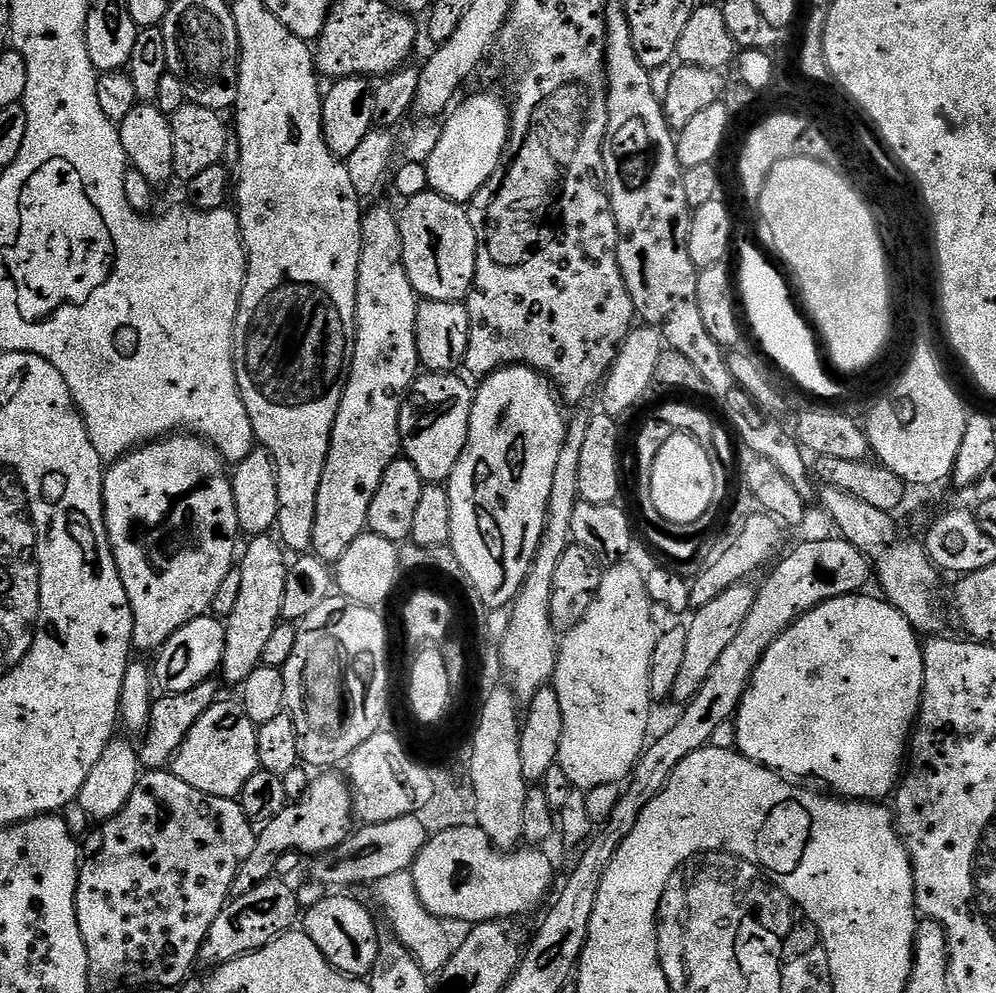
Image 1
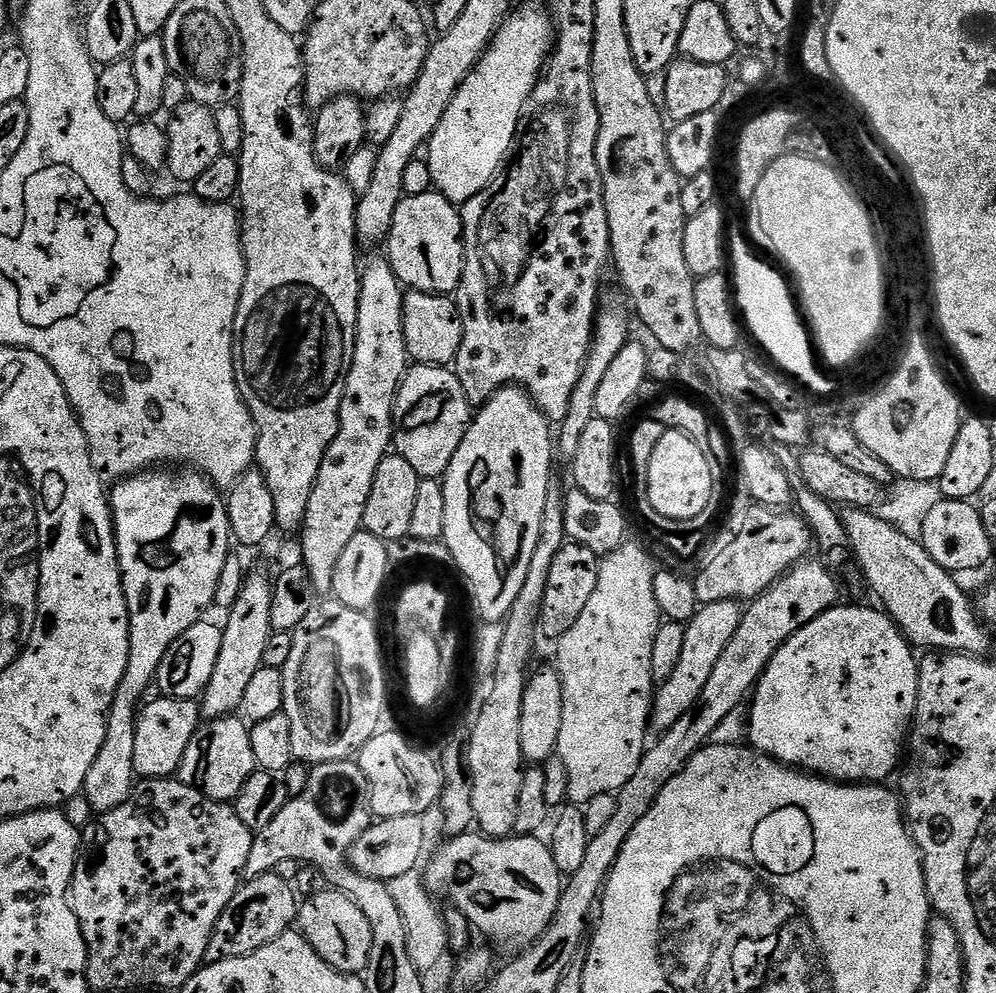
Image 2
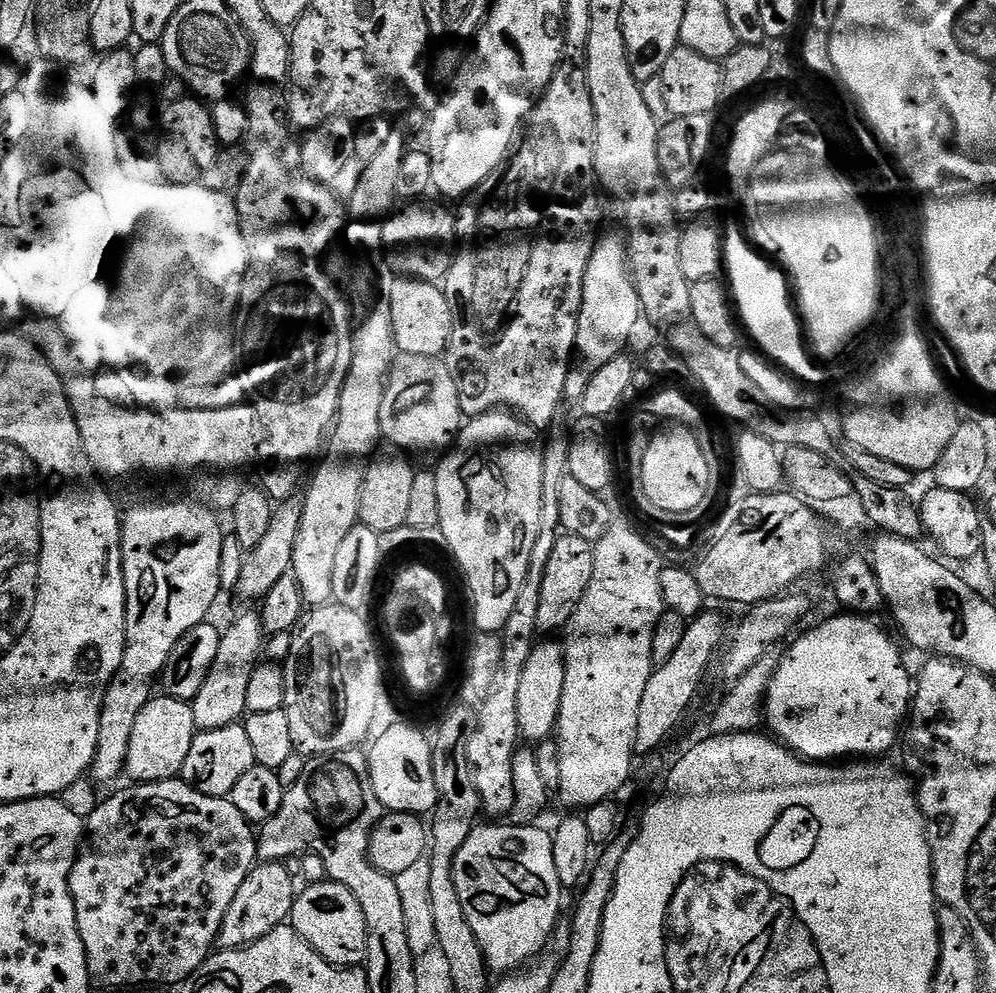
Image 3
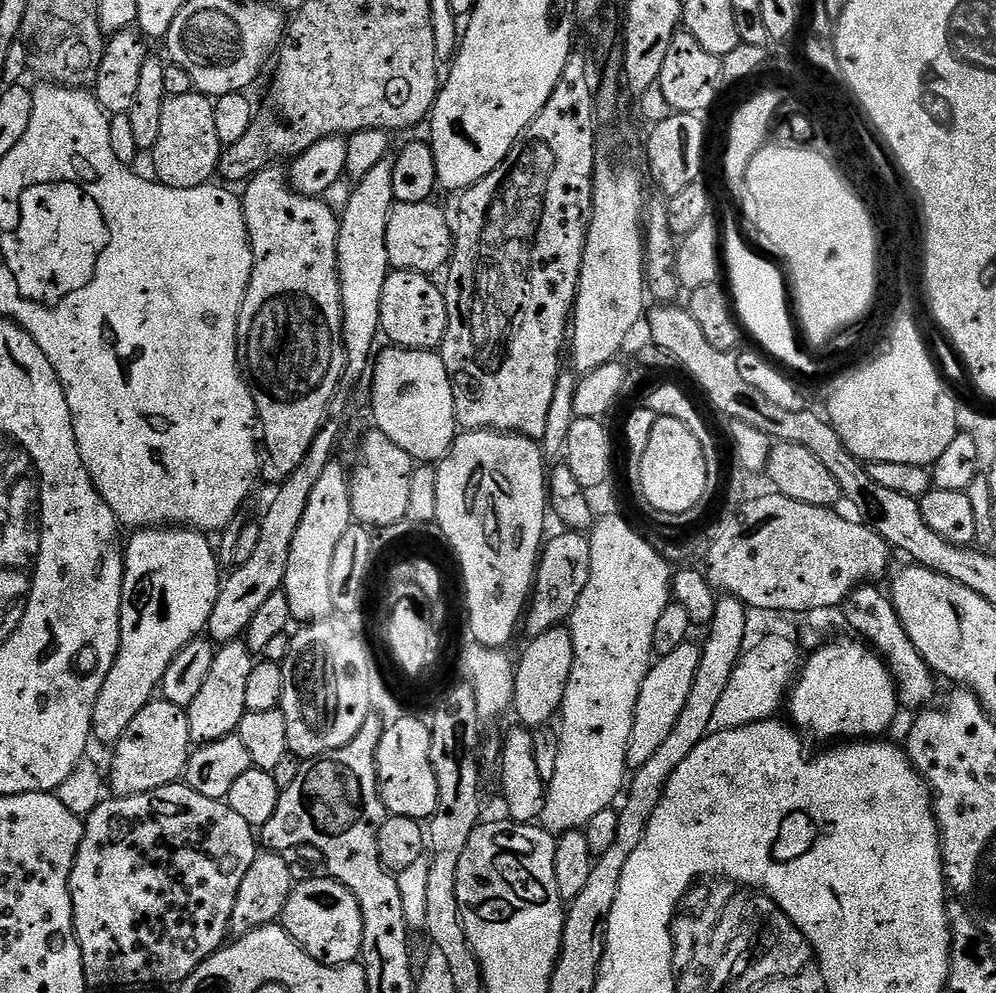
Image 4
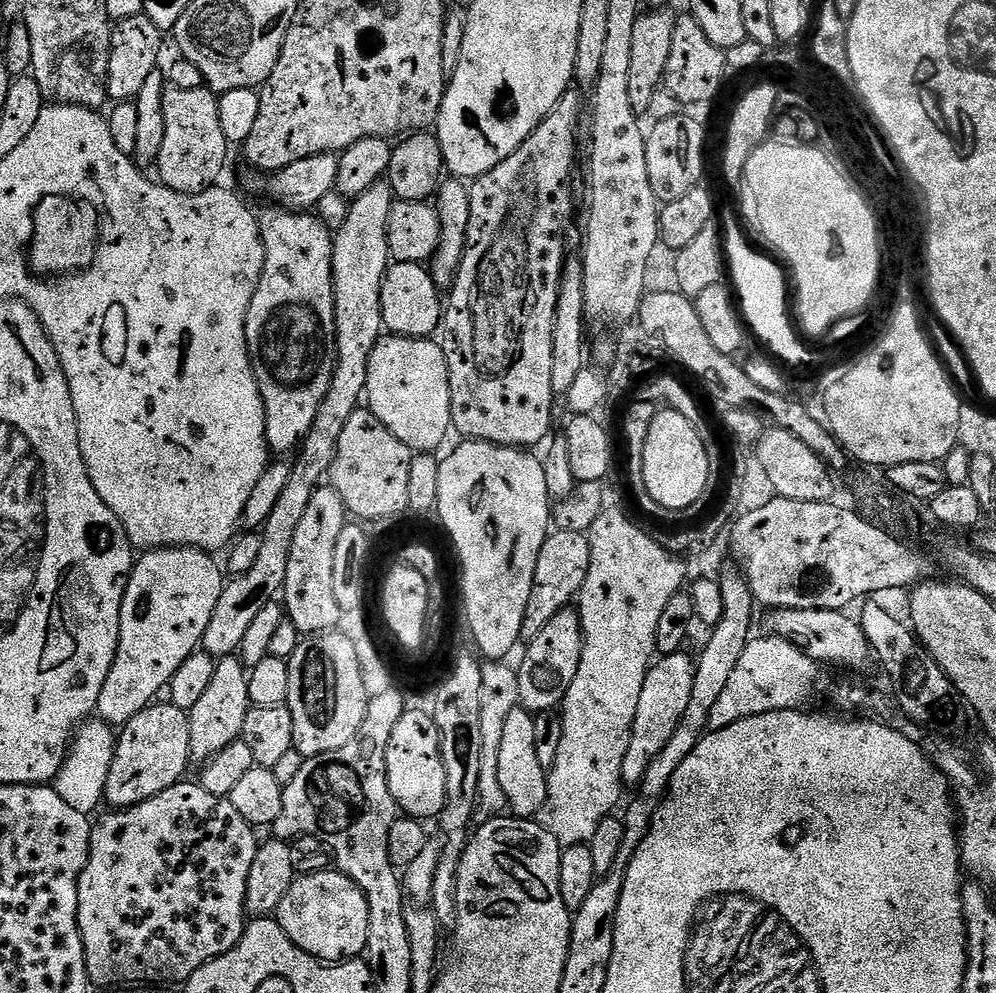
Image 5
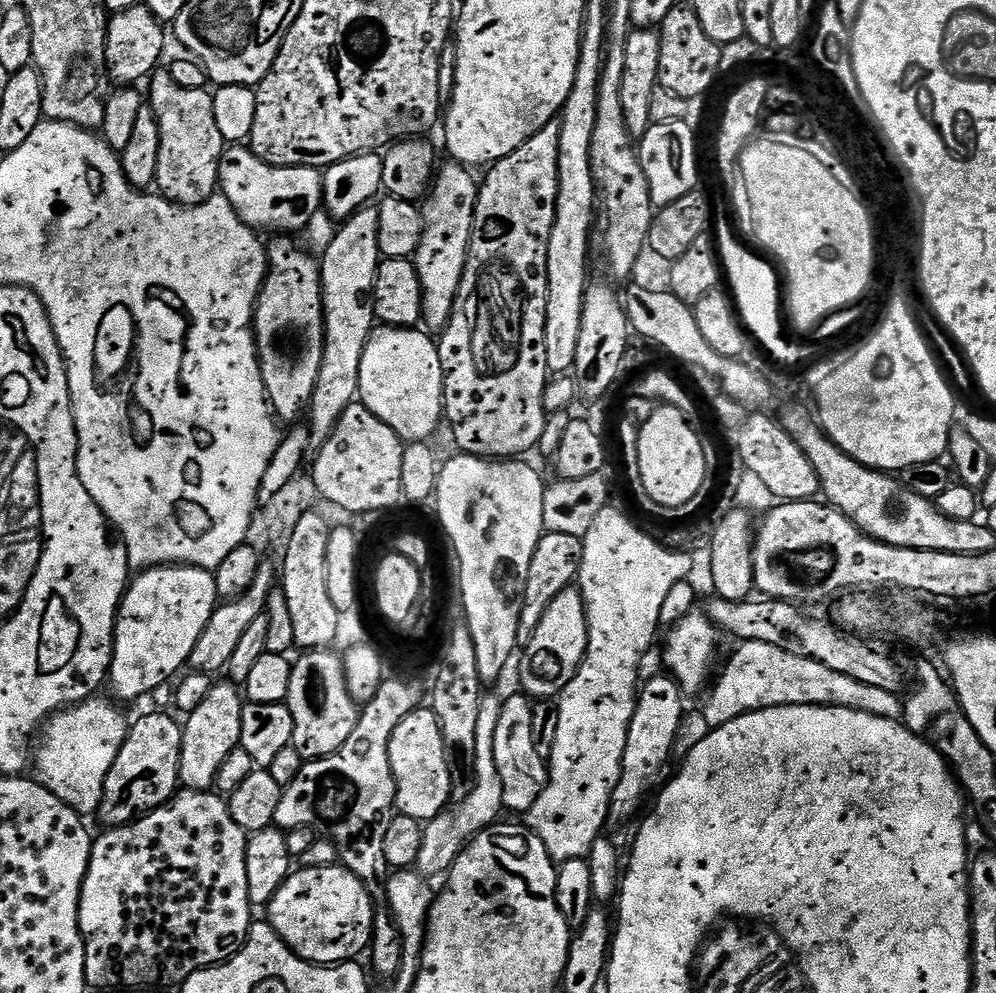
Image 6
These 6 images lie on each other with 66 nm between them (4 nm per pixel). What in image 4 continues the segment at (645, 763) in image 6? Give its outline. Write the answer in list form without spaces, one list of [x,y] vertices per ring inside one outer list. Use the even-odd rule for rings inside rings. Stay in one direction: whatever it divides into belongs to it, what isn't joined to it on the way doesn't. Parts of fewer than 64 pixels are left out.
[[[685,642],[678,650],[670,650],[670,654],[659,657],[648,669],[642,682],[642,690],[638,690],[638,702],[634,710],[634,726],[628,739],[629,769],[641,768],[670,738],[670,730],[674,730],[674,722],[678,722],[678,714],[686,706],[686,698],[690,698],[690,686],[694,686],[694,674],[698,670],[698,662],[702,651],[699,643]]]

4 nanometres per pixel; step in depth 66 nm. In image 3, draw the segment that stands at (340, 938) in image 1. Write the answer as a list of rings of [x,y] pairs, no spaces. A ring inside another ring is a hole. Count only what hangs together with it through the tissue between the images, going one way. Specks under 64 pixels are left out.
[[[334,880],[312,882],[308,889],[297,895],[290,927],[303,938],[314,951],[326,962],[338,968],[355,968],[363,965],[368,959],[368,927],[358,906],[358,898],[346,890],[346,886]]]

